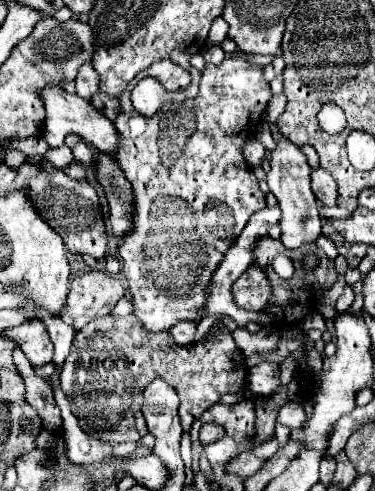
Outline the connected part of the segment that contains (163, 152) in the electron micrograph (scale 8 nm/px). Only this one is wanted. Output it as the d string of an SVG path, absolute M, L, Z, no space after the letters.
M232 56L220 66L206 64L200 80L200 92L194 100L166 104L156 116L146 118L140 116L130 102L132 88L146 76L156 78L166 90L184 90L190 86L190 74L172 62L152 64L152 68L140 72L120 94L122 112L114 122L122 136L118 162L126 174L126 180L132 184L134 194L132 228L122 236L118 256L122 258L122 270L128 278L134 314L140 316L146 330L160 332L170 330L182 320L200 320L202 308L208 300L208 284L214 274L214 270L204 264L204 256L224 256L234 244L236 236L240 236L250 216L258 208L266 206L264 192L260 190L252 168L242 156L242 146L246 138L256 132L272 92L270 84L262 76L262 66Z

